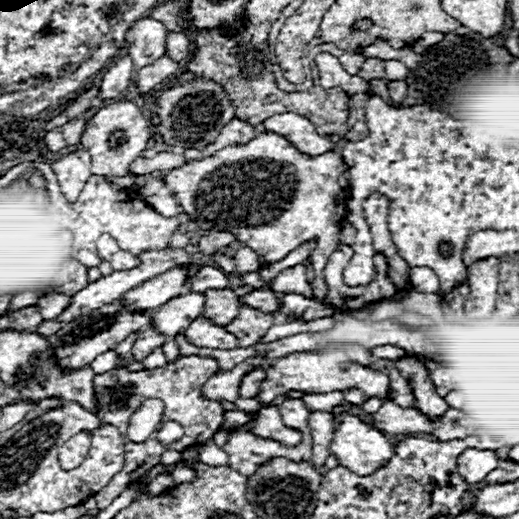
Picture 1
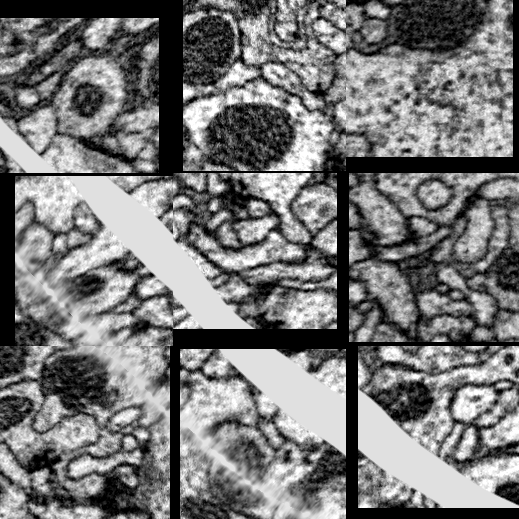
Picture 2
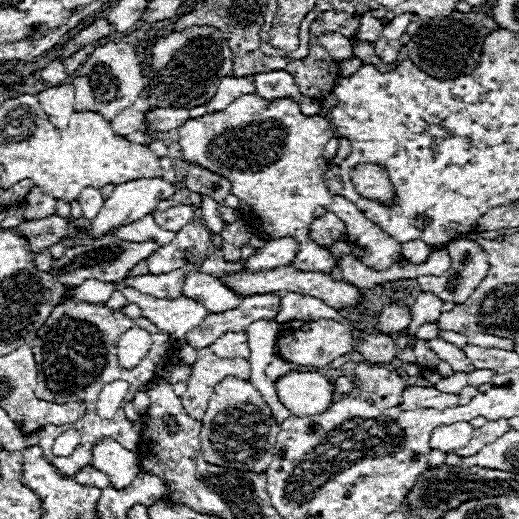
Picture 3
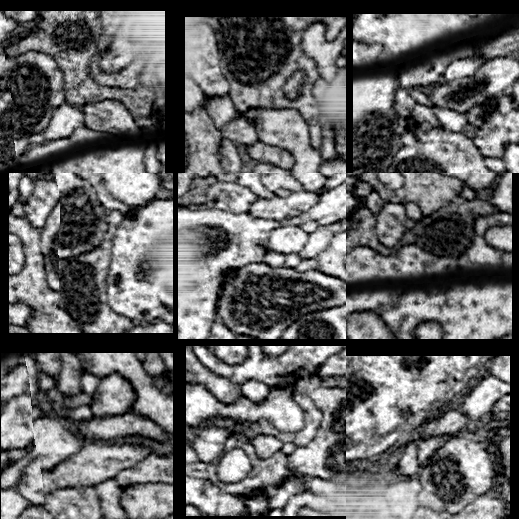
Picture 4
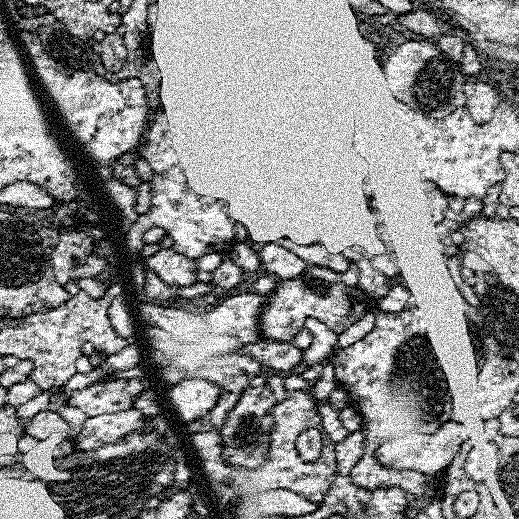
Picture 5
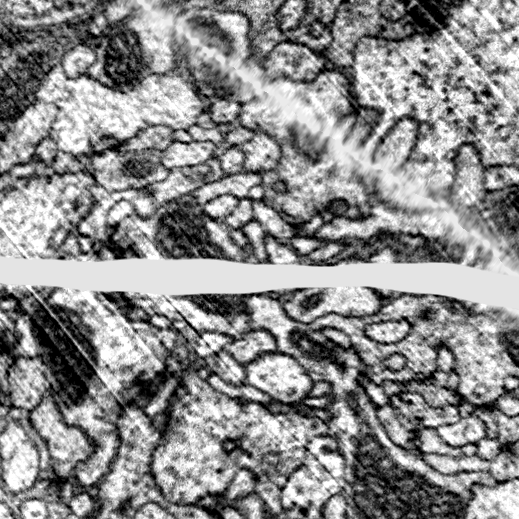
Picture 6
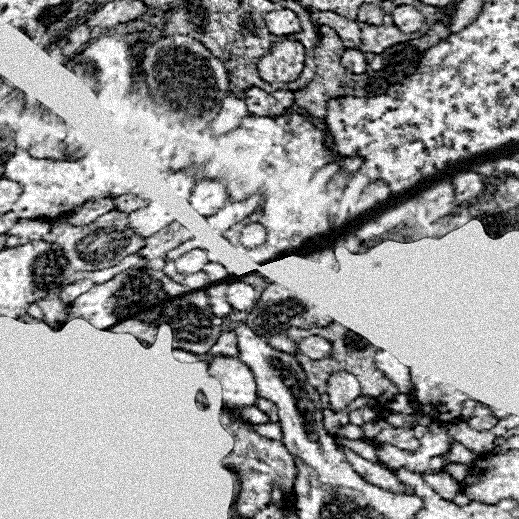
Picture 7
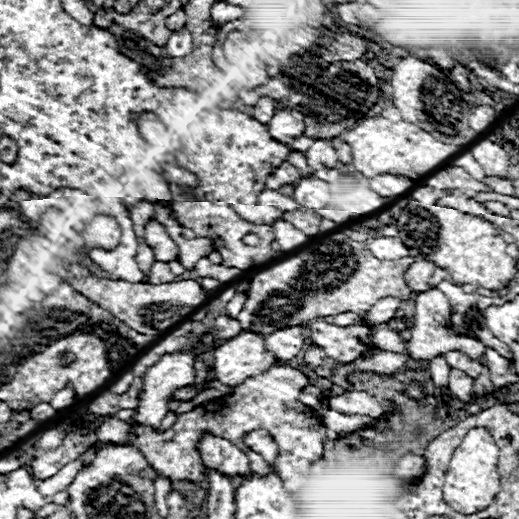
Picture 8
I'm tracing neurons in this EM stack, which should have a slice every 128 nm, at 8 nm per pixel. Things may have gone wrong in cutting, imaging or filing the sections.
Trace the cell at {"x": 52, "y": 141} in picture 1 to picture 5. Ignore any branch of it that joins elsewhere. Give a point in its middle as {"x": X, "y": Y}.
{"x": 470, "y": 66}

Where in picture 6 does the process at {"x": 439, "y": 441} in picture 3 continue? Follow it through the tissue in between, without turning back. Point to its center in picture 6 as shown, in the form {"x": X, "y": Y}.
{"x": 467, "y": 432}

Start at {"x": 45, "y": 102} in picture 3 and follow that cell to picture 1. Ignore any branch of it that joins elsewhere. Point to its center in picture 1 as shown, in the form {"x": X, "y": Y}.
{"x": 71, "y": 173}

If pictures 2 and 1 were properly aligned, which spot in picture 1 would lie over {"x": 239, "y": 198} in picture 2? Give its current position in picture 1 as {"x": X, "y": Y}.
{"x": 266, "y": 268}

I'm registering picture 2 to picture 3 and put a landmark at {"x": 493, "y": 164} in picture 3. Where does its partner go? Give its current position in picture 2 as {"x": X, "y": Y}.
{"x": 493, "y": 122}

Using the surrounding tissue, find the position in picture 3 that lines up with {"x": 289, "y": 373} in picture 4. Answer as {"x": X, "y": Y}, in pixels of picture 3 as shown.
{"x": 450, "y": 226}

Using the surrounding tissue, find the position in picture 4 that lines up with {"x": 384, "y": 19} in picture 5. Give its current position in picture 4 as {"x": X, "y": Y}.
{"x": 497, "y": 411}

